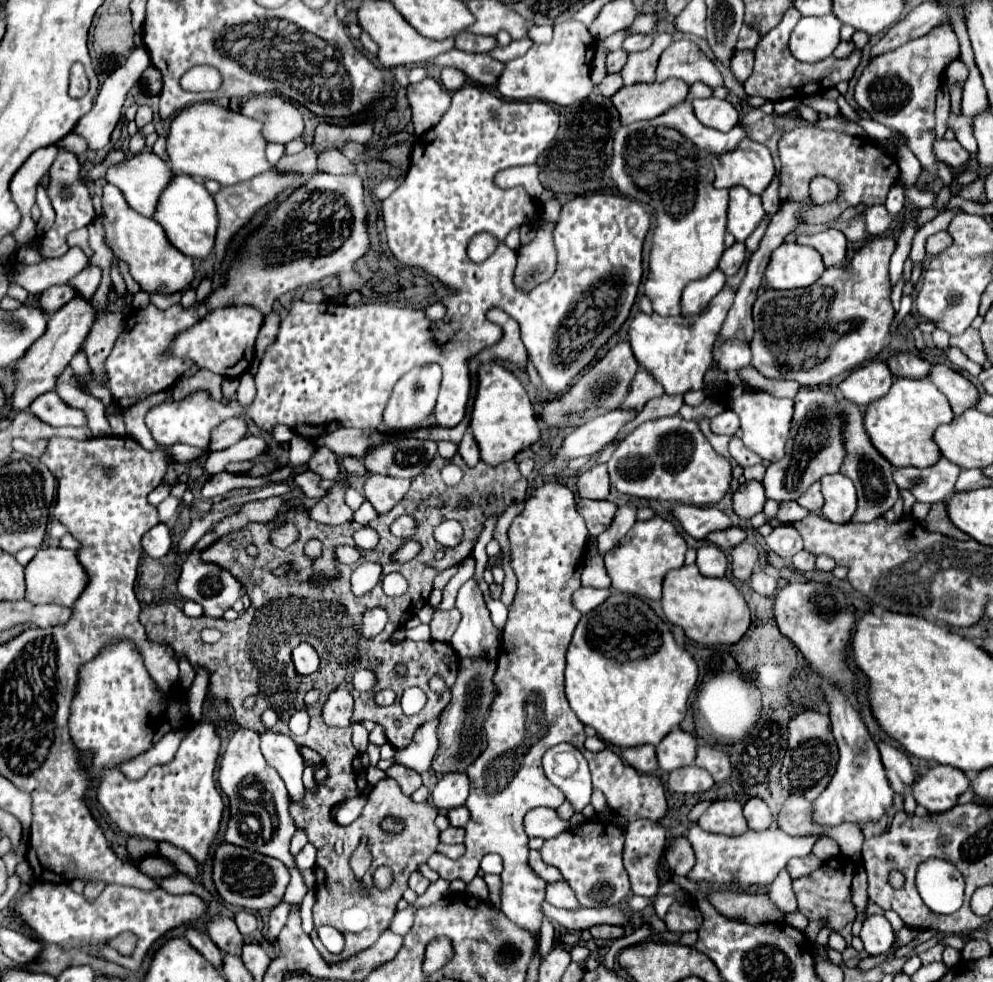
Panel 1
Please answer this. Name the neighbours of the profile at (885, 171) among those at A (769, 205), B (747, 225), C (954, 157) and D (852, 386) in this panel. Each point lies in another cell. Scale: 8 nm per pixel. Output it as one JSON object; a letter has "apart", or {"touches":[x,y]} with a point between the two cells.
{"A":{"touches":[779,188]},"B":"apart","C":"apart","D":"apart"}

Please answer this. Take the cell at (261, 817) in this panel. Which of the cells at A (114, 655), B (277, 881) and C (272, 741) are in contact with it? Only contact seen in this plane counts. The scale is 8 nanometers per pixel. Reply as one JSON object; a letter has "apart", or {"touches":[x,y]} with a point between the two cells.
{"A":{"touches":[217,783]},"B":{"touches":[258,853]},"C":{"touches":[273,768]}}

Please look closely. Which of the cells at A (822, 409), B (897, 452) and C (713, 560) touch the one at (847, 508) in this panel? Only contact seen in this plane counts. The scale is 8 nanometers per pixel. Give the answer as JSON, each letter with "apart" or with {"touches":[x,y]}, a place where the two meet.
{"A":{"touches":[828,474]},"B":"apart","C":"apart"}

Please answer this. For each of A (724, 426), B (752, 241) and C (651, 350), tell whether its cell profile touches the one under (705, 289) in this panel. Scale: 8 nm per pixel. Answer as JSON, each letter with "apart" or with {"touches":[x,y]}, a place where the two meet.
{"A":"apart","B":"apart","C":{"touches":[706,306]}}

